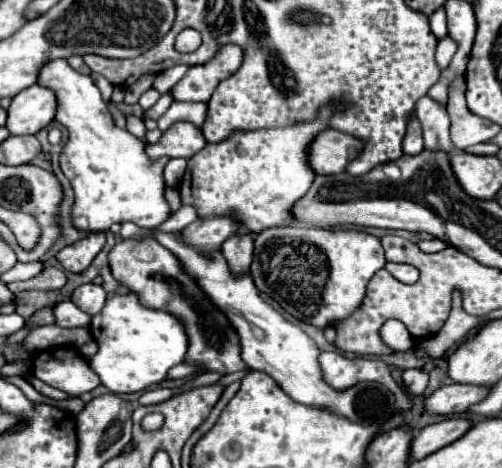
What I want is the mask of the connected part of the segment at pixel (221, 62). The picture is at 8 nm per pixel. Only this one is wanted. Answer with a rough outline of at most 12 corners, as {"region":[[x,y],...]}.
{"region":[[224,45],[174,85],[176,101],[206,103],[242,65],[242,49]]}

